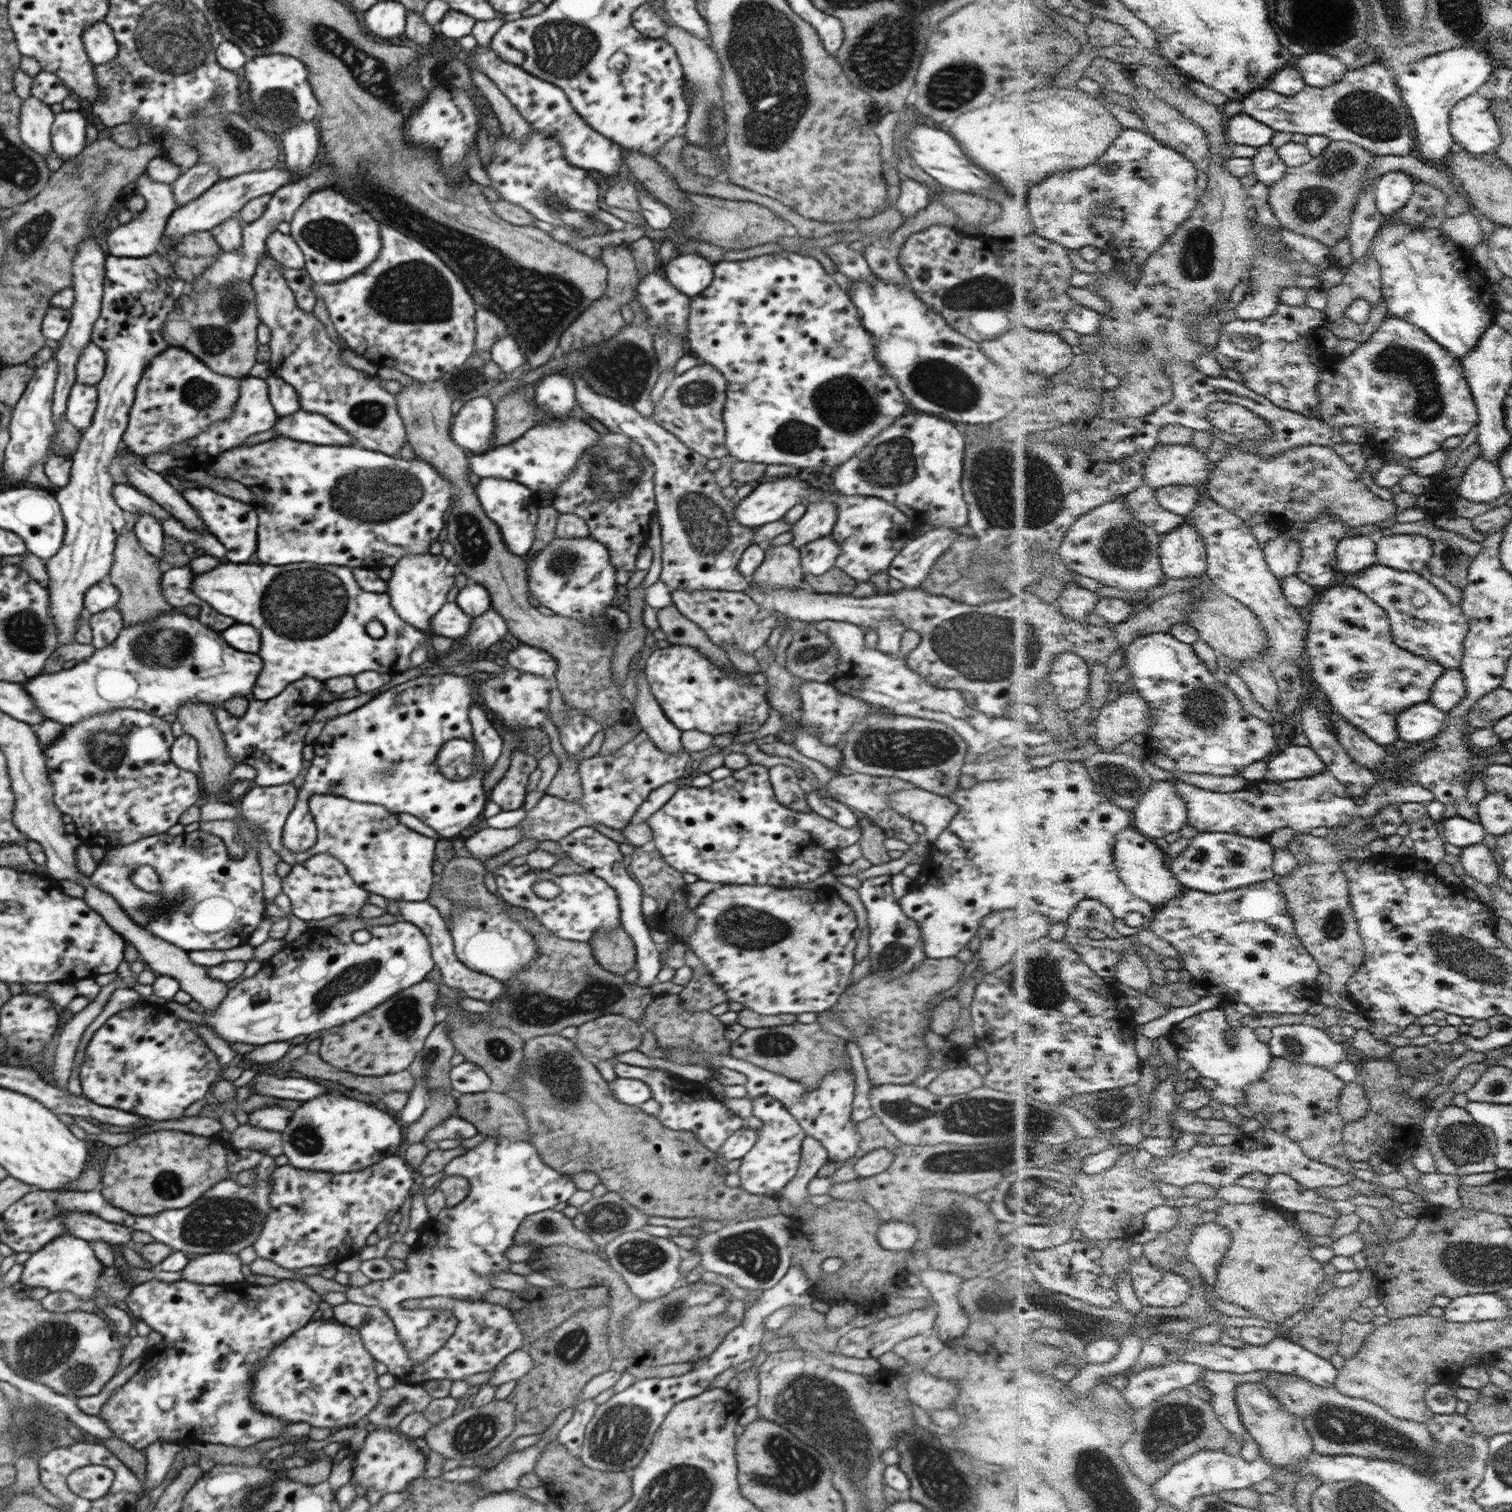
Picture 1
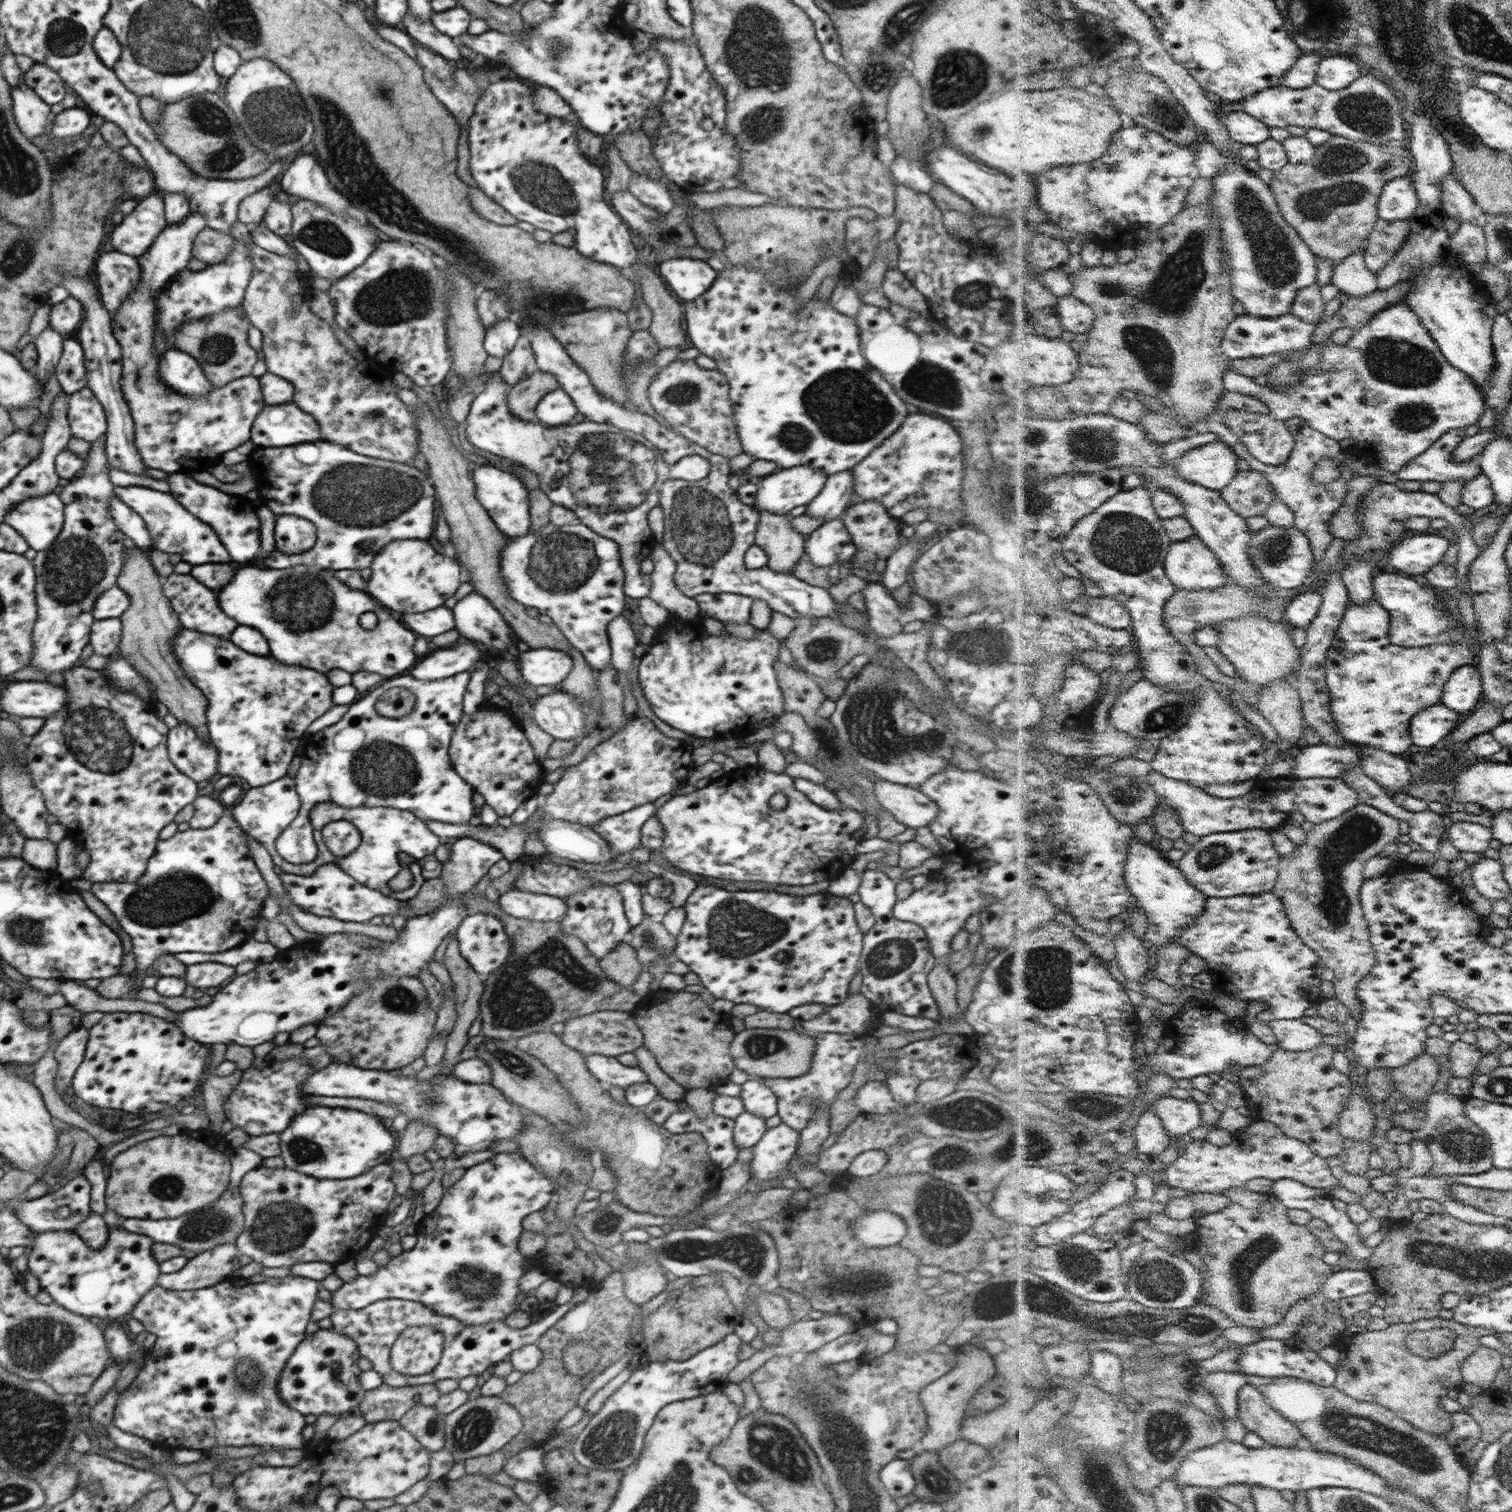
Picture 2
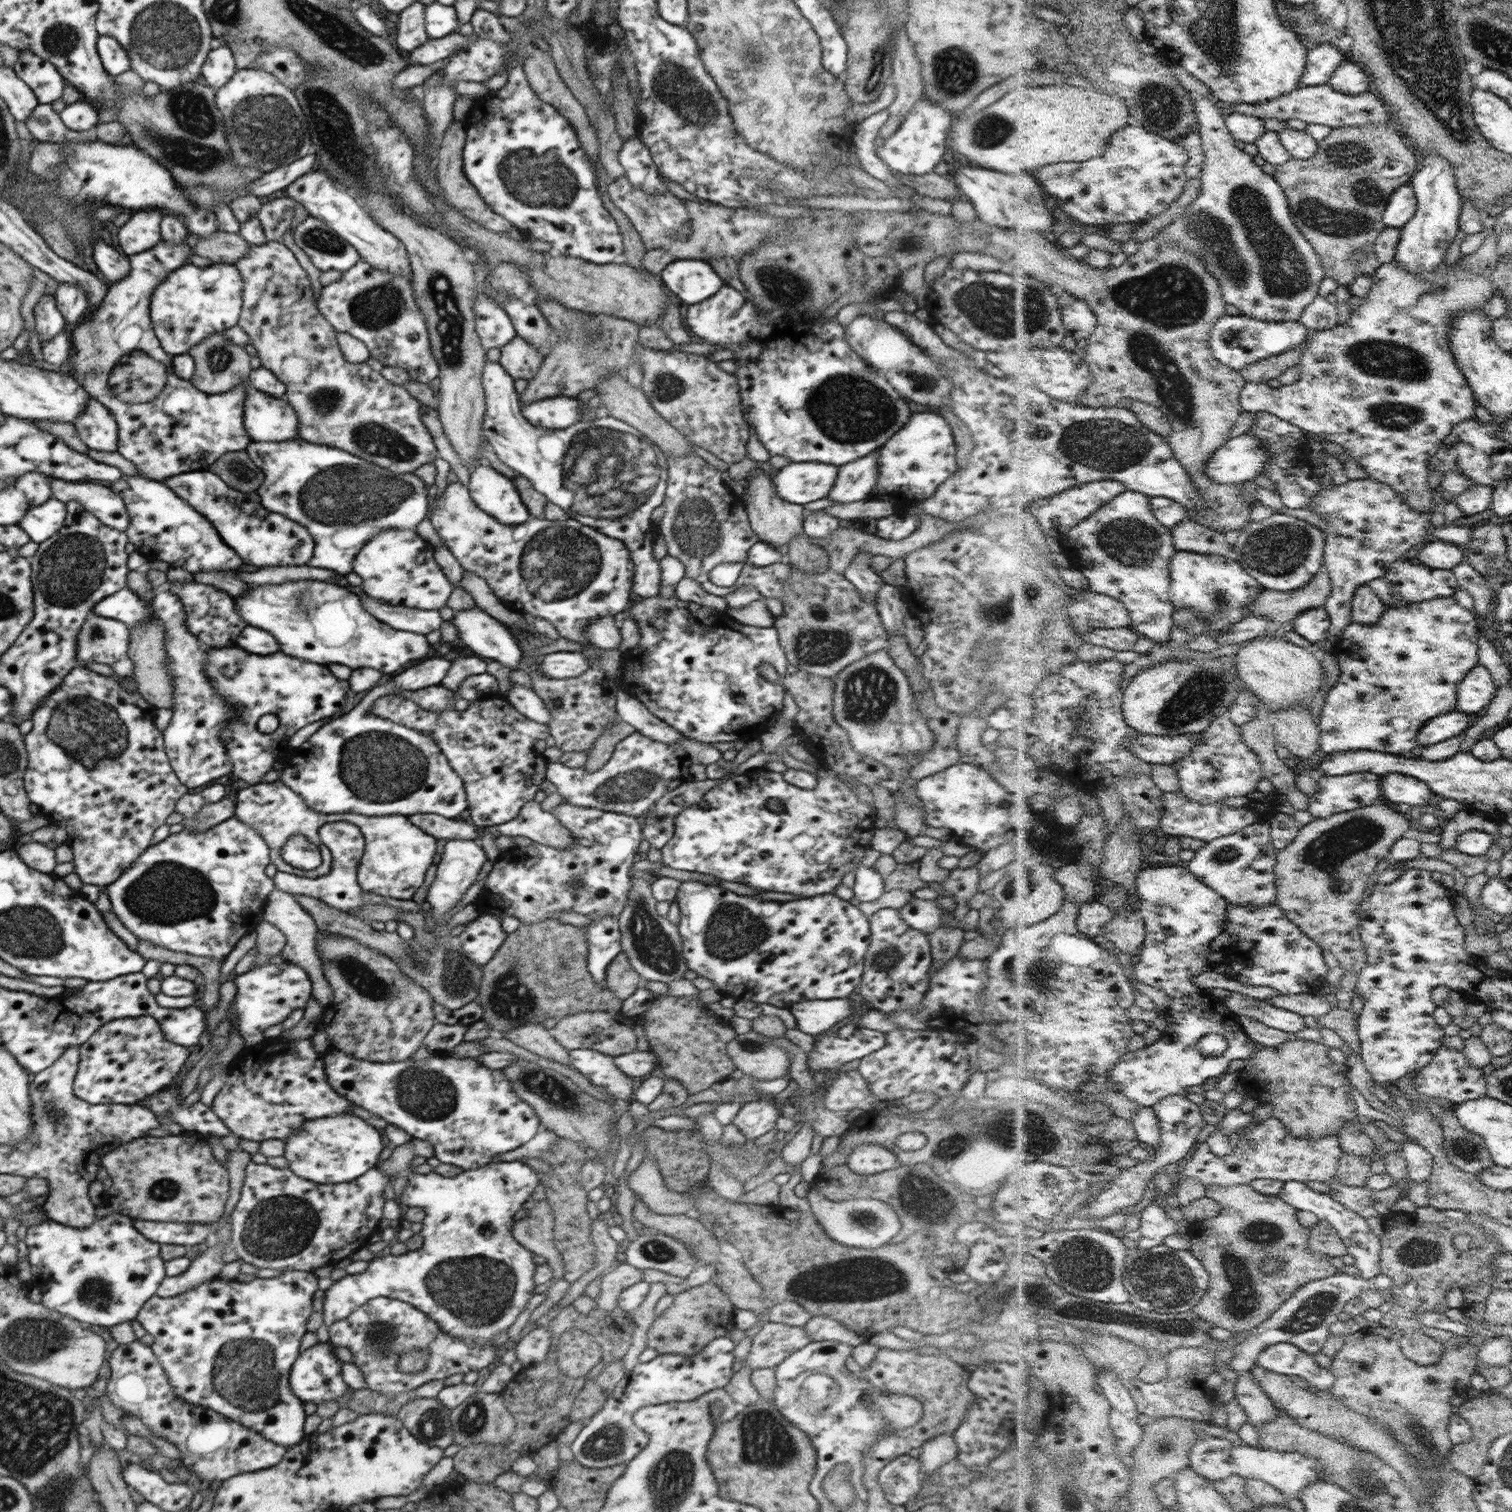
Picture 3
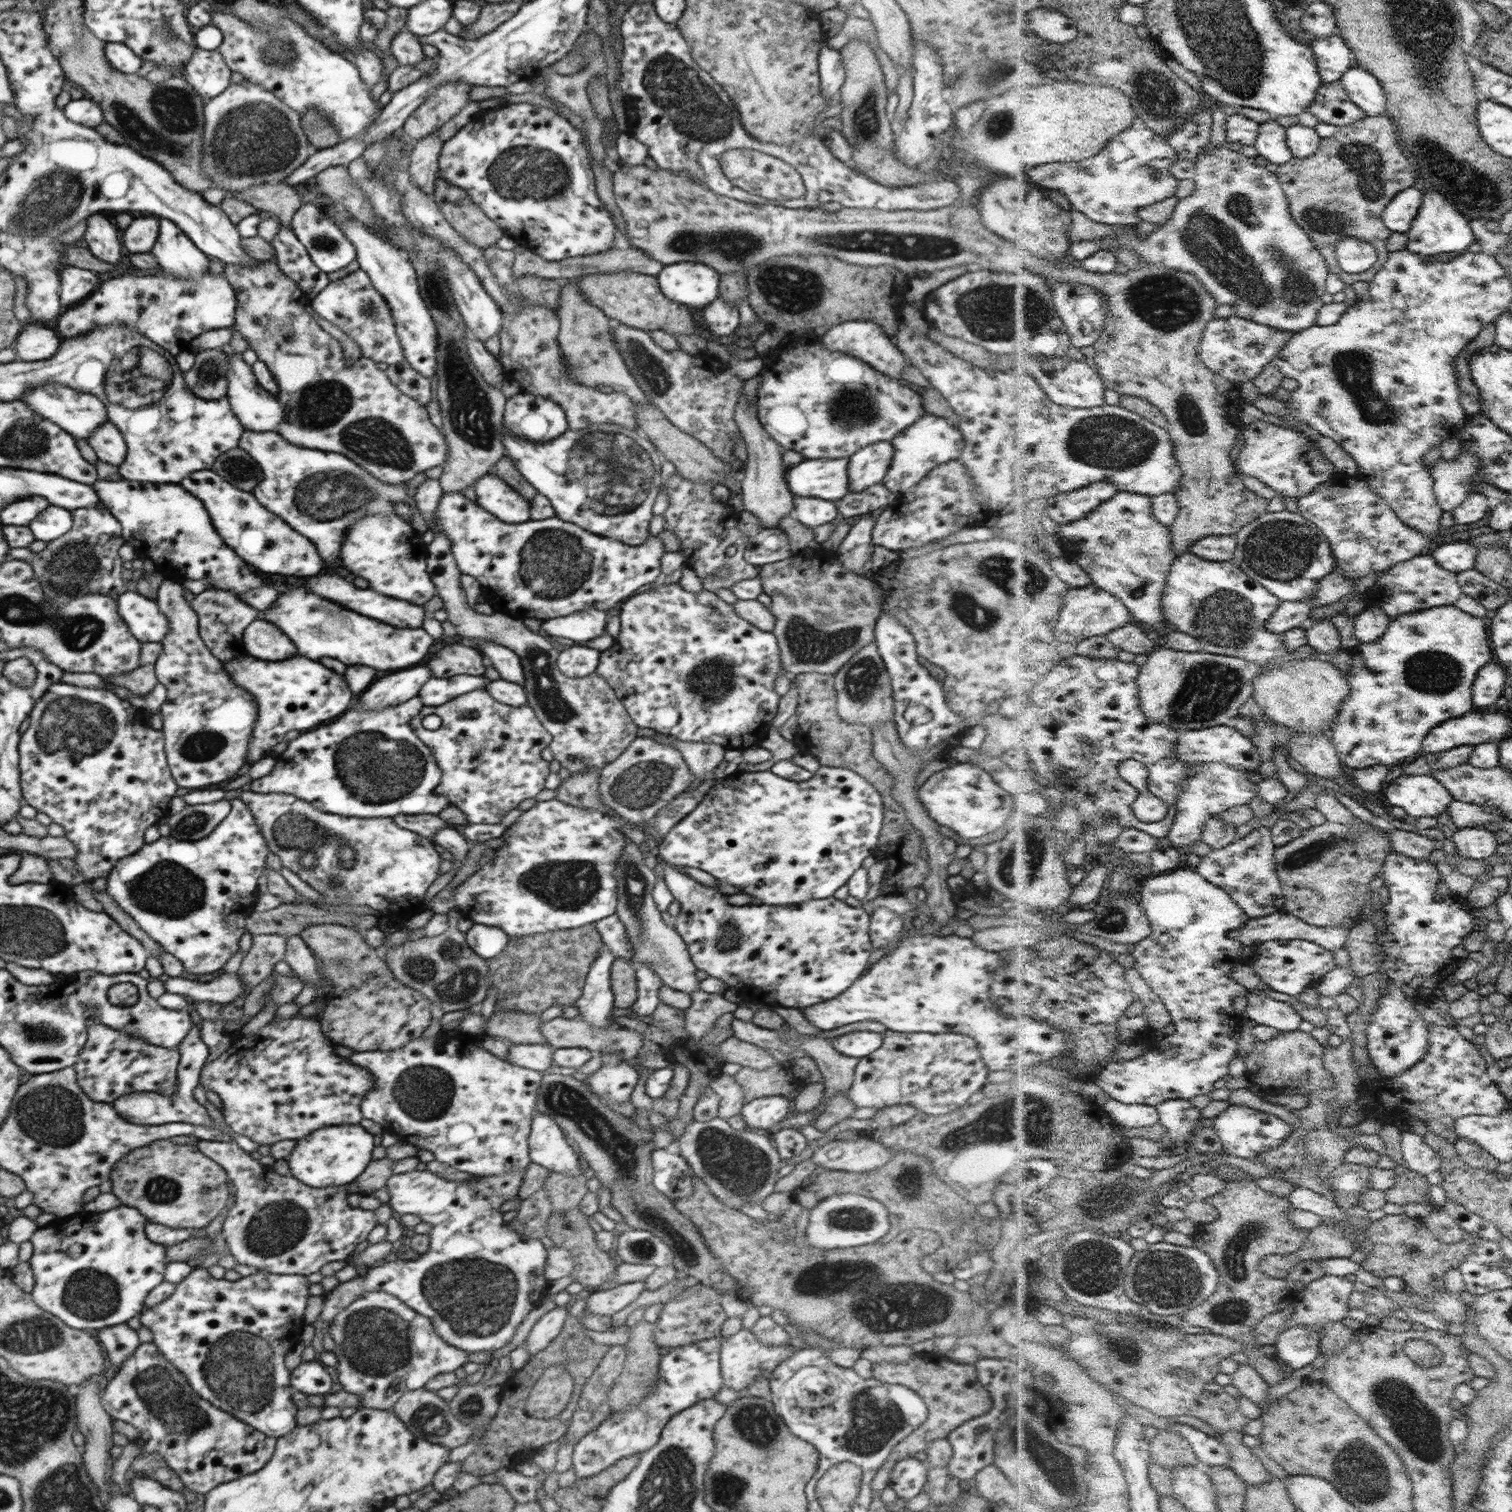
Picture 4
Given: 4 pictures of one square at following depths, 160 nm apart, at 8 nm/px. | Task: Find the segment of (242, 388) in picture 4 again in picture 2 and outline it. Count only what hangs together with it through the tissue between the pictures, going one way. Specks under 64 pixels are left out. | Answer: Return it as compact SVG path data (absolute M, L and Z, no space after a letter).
M294 402L265 404L252 423L251 440L255 446L260 447L293 446L322 441L315 418L298 408Z

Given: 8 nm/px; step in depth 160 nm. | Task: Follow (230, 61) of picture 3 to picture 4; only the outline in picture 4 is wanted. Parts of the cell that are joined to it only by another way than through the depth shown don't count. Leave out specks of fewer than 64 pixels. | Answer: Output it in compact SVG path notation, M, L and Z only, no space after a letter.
M198 47L180 74L206 100L222 94L230 86L231 70L217 50Z

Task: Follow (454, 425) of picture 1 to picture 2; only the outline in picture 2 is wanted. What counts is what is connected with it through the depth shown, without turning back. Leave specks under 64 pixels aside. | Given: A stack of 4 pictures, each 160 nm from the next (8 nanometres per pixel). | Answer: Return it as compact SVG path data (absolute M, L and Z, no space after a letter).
M499 372L484 375L481 392L465 420L466 442L471 448L482 448L519 462L536 474L539 488L554 505L571 510L583 525L617 542L625 570L625 595L638 600L648 597L651 576L642 574L641 562L660 544L648 527L648 512L659 506L661 486L669 478L702 480L709 473L710 463L701 456L690 455L669 465L642 434L618 429L607 422L584 420L548 427L525 421L510 412L508 393L509 386Z

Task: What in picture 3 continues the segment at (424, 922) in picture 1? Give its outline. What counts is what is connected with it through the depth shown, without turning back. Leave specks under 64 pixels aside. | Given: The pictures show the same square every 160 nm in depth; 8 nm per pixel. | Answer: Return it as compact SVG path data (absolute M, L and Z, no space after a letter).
M342 820L321 826L319 838L331 850L332 861L329 873L311 880L303 875L278 871L273 877L275 888L293 895L299 894L317 898L342 912L356 912L355 910L359 906L365 905L364 890L357 883L357 868L364 853L365 838L355 824L348 824Z

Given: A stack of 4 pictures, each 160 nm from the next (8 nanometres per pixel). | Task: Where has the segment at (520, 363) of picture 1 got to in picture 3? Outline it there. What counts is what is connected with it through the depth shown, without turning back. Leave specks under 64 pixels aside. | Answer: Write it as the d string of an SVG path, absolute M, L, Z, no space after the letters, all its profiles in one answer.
M481 290L474 302L475 329L485 350L502 348L517 332L507 312Z

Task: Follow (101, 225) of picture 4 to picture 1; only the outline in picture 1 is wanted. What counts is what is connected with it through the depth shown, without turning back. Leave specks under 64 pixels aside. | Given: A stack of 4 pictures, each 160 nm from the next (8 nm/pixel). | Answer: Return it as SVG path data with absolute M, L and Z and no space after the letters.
M157 253L142 258L117 257L109 254L105 258L102 310L98 320L94 323L91 341L104 351L107 360L106 370L103 379L95 384L97 409L92 424L82 432L78 449L72 455L70 480L66 486L60 487L59 491L54 494L64 517L64 542L53 557L45 560L46 570L49 574L46 586L50 597L49 615L55 622L60 645L72 643L69 638L75 636L79 622L81 622L81 612L85 609L85 594L101 580L108 579L110 569L114 564L115 544L121 532L125 530L126 520L124 520L124 511L113 497L115 482L110 474L109 466L115 457L117 448L122 444L122 436L129 421L129 412L134 404L137 384L141 380L141 376L149 362L169 347L161 333L162 325L165 324L168 313L174 309L174 304L182 296L184 285L185 281L176 274L172 262L161 258Z

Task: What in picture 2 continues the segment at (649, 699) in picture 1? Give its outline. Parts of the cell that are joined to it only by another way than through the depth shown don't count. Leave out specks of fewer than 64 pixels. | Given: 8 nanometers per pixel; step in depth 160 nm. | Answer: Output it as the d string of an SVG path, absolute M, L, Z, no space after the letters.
M622 615L608 623L607 632L610 649L612 649L611 666L626 673L628 680L630 680L633 660L636 658L633 650L638 645L636 634L630 623Z

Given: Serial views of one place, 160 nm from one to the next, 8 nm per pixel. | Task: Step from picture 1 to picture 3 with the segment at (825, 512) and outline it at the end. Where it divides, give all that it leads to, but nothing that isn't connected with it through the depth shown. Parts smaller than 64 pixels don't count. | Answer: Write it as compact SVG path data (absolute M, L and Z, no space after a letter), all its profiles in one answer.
M878 450L839 467L835 486L827 499L835 504L866 500L878 480Z

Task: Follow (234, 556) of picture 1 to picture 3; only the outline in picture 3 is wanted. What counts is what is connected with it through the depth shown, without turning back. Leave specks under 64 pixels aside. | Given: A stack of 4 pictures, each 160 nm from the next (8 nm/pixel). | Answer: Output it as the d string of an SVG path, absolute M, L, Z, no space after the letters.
M189 470L162 480L162 483L201 512L245 566L302 566L312 558L315 542L306 528L283 514L250 501L247 493L228 486L217 474L209 470Z

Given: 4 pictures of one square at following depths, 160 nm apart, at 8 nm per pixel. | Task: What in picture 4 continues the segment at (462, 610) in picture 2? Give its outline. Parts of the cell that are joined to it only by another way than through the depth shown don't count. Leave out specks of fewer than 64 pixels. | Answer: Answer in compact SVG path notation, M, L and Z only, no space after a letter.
M476 640L475 646L482 656L490 658L492 666L500 673L500 679L523 685L525 680L523 667L520 658L512 650L496 644L492 640L490 642L484 640L484 643Z

